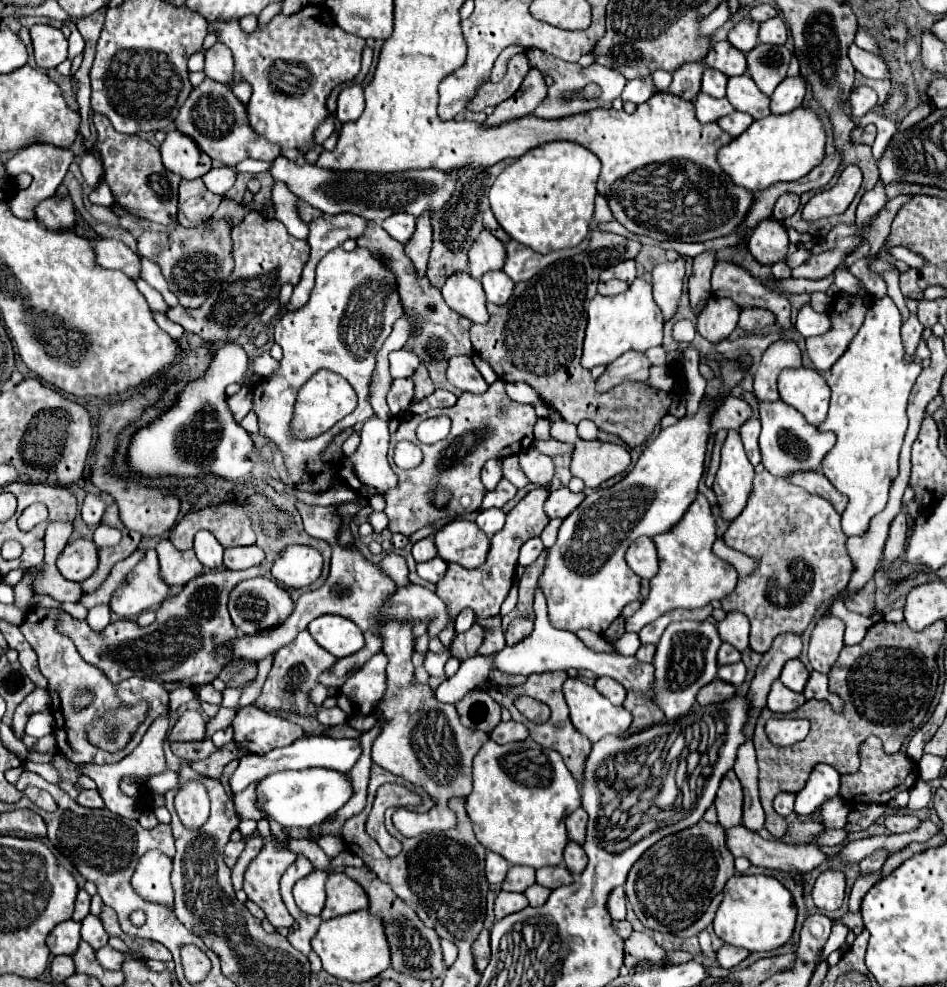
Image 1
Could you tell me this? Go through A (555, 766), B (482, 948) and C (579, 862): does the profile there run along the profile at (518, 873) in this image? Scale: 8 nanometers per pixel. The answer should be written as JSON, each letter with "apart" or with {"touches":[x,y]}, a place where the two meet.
{"A":{"touches":[524,865]},"B":"apart","C":"apart"}

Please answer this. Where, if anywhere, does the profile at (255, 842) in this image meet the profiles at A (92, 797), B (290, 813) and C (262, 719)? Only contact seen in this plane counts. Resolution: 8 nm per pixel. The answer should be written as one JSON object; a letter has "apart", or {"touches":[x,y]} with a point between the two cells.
{"A":"apart","B":"apart","C":"apart"}

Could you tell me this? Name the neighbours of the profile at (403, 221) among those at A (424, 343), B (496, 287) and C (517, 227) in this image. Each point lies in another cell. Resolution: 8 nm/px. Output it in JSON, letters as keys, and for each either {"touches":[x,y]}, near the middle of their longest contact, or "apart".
{"A":{"touches":[390,235]},"B":"apart","C":"apart"}

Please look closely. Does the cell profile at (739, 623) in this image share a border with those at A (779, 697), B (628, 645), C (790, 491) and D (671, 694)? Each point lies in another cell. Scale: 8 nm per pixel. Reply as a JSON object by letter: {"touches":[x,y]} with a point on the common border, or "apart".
{"A":"apart","B":"apart","C":{"touches":[748,620]},"D":{"touches":[718,632]}}

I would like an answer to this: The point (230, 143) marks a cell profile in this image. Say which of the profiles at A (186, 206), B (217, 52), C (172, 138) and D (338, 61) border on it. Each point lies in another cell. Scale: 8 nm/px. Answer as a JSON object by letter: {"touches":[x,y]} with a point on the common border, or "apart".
{"A":"apart","B":{"touches":[218,81]},"C":{"touches":[195,143]},"D":{"touches":[258,133]}}

